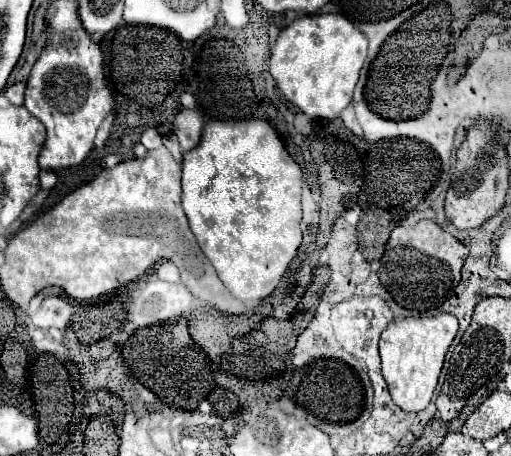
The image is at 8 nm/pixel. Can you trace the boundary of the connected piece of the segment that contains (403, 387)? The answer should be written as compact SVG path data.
M454 314L438 316L408 316L390 322L380 336L382 376L390 388L390 396L396 406L406 412L420 412L428 406L438 374L444 364L444 354L458 332L458 320Z

